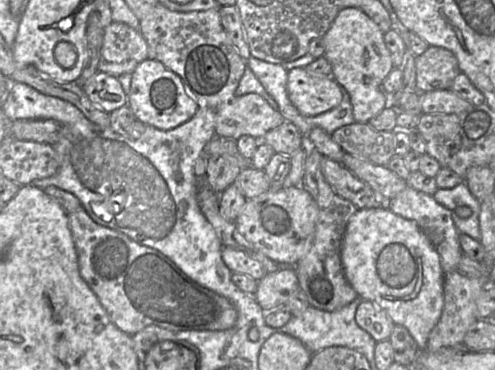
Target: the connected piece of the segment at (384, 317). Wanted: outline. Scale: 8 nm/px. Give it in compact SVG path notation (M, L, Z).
M362 300L355 313L356 323L377 342L388 340L395 324L388 314L375 303Z

